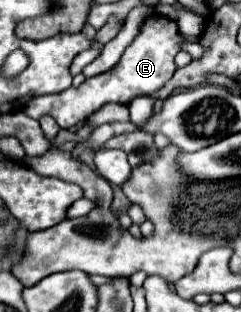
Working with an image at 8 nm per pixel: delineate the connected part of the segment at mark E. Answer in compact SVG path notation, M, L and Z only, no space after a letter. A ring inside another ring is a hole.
M148 16L142 22L140 32L136 34L136 38L132 40L132 44L124 50L120 62L110 68L104 74L98 74L96 78L86 78L76 92L60 92L50 96L50 110L54 110L54 114L62 114L62 118L58 118L58 122L84 122L90 114L94 114L98 108L102 108L108 102L116 102L116 104L130 104L136 96L144 96L144 94L154 94L156 90L160 90L174 74L176 66L174 66L174 56L180 52L178 46L182 42L186 42L188 38L184 38L178 32L178 26L172 18L168 16Z

